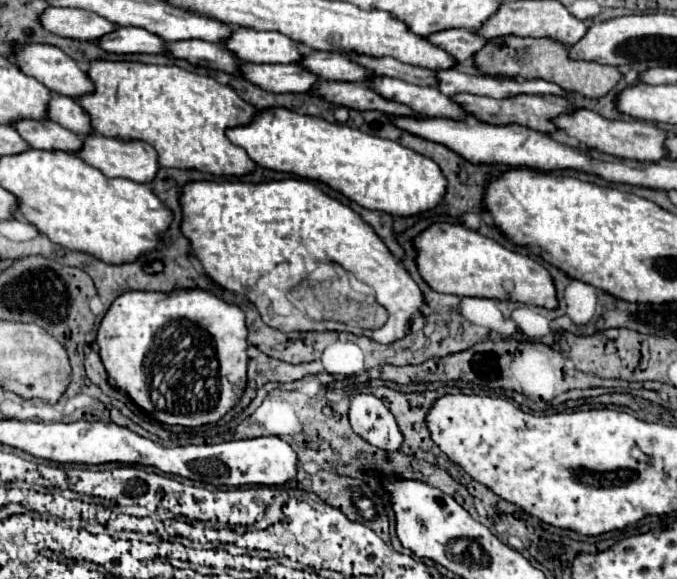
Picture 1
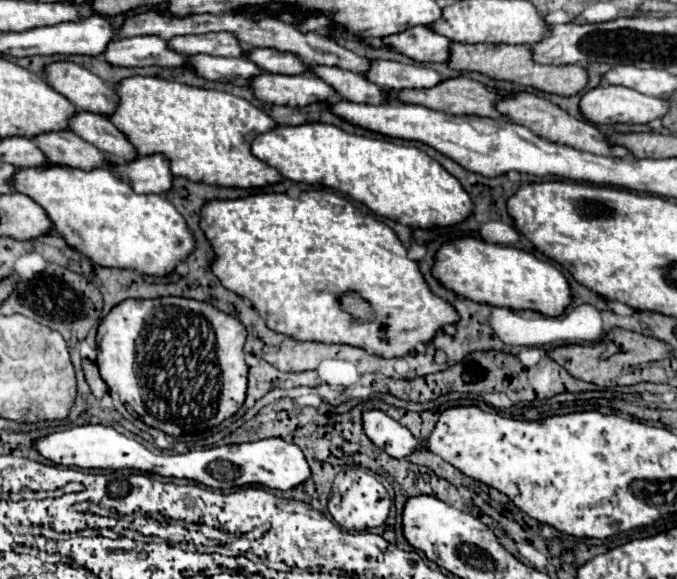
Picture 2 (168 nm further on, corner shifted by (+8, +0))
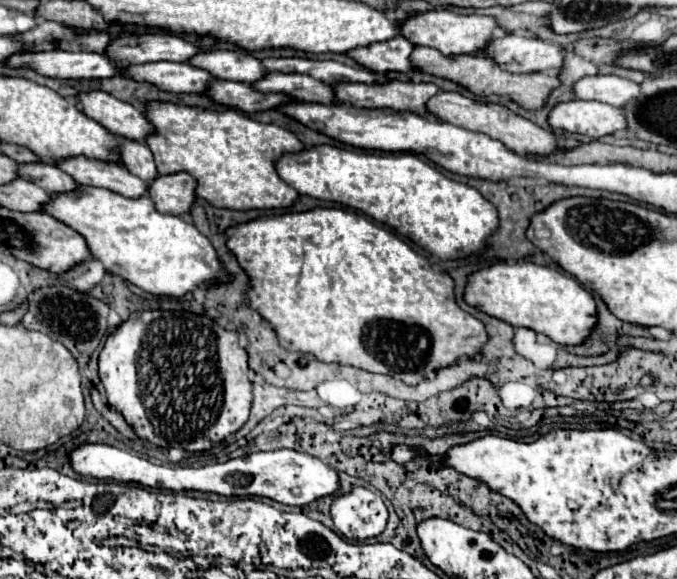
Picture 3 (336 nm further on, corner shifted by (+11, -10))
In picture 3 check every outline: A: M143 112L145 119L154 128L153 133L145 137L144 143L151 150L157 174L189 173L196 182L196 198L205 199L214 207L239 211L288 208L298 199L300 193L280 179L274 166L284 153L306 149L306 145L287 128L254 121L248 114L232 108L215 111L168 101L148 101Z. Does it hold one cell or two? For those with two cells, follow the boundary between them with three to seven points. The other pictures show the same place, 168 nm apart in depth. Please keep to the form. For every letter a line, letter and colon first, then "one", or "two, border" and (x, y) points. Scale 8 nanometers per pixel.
A: one

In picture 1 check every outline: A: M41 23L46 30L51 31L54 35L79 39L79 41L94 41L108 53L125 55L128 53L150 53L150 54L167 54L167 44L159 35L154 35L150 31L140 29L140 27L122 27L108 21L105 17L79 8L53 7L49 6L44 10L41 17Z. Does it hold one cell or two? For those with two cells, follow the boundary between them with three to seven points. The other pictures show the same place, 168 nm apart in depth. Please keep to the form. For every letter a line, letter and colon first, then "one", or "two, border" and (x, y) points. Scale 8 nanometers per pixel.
A: two, border (119, 26), (108, 33), (97, 41)

